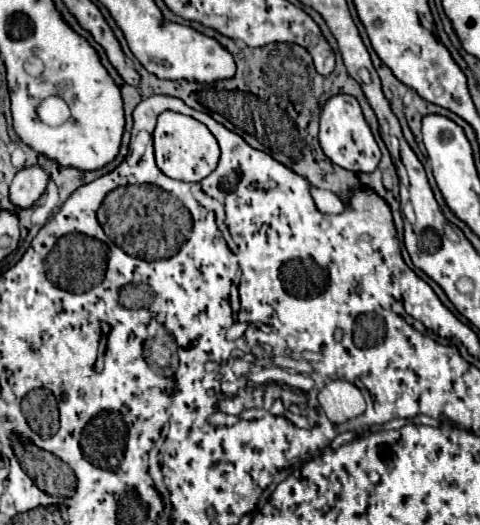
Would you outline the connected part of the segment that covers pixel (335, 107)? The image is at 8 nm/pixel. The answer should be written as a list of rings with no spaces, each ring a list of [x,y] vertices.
[[[336,95],[324,105],[320,115],[320,145],[332,163],[354,173],[372,173],[380,161],[380,149],[370,133],[362,109],[350,95]]]

